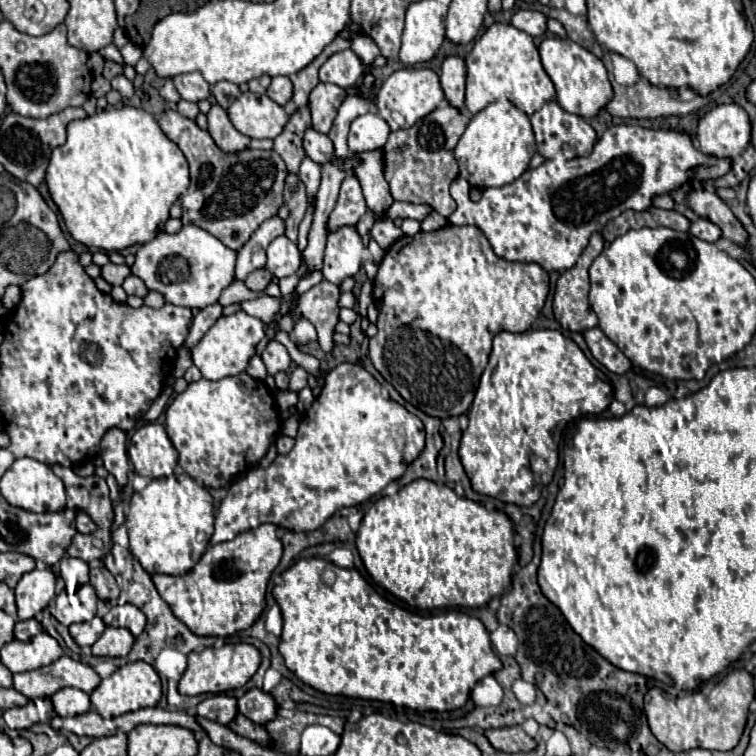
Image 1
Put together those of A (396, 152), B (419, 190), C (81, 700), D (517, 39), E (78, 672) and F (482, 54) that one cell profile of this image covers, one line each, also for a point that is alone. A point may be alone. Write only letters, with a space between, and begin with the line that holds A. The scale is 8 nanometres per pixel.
A B
C
D F
E

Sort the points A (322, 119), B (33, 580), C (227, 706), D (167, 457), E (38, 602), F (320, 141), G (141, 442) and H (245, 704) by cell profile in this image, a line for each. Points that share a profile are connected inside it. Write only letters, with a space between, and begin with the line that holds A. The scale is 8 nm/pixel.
A
B E
C
D G
F
H

